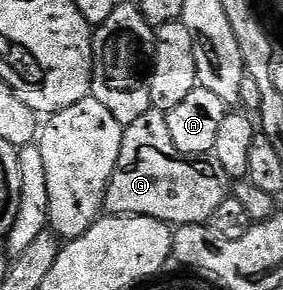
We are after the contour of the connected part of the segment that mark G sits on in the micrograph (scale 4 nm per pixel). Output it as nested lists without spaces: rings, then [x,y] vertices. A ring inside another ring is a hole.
[[[149,108],[143,118],[134,124],[124,125],[123,146],[119,150],[119,162],[105,190],[103,208],[110,216],[150,216],[170,226],[184,224],[208,225],[219,204],[230,195],[231,184],[225,172],[209,158],[193,159],[179,151],[171,142],[171,130],[167,130],[165,113]]]

